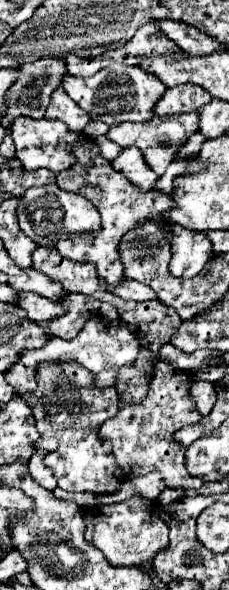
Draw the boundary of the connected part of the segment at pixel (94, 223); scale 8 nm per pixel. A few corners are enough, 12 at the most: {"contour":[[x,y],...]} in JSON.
{"contour":[[56,184],[18,200],[20,230],[38,246],[100,230],[96,206]]}

